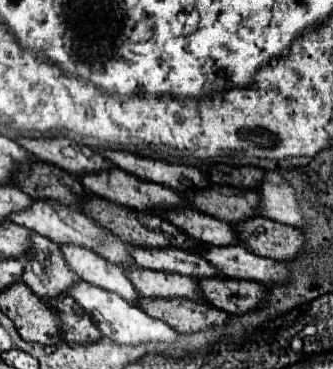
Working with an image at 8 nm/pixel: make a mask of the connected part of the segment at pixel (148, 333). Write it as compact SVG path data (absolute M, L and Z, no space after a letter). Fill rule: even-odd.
M77 280L69 288L69 296L91 316L91 320L101 330L101 334L105 334L107 338L111 338L119 344L135 344L135 346L145 344L145 342L167 342L167 344L171 344L177 340L177 332L173 328L169 328L167 324L163 324L163 320L155 320L155 318L147 316L137 306L131 306L127 300L119 298L119 294L99 290L99 286L91 286L89 282Z

